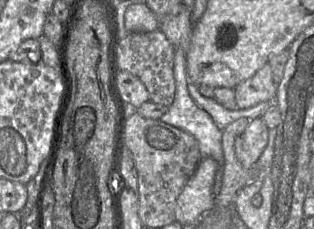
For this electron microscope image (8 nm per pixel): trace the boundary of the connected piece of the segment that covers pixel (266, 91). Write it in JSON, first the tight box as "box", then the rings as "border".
{"box":[235,63,278,109],"border":[[[269,63],[265,64],[252,77],[235,87],[235,100],[238,109],[249,109],[274,100],[278,85],[274,82]]]}

